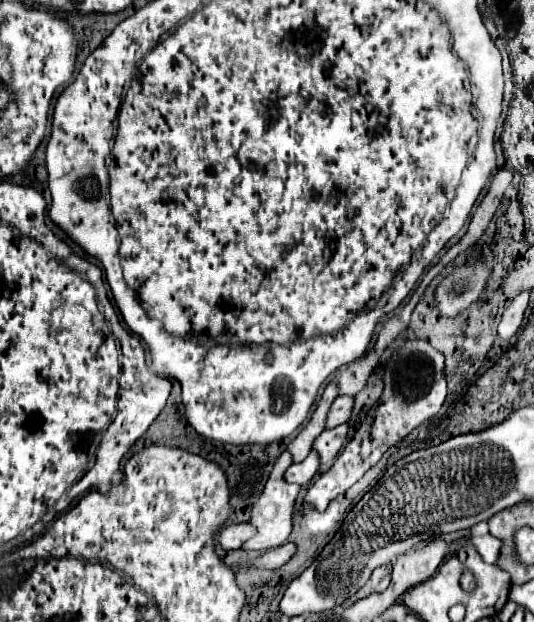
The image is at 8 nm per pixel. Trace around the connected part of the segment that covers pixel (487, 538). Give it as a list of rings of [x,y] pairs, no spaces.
[[[484,534],[484,536],[476,536],[472,538],[476,550],[480,552],[482,560],[488,564],[496,564],[496,560],[500,558],[500,548],[502,548],[502,540],[492,536],[492,534]]]

